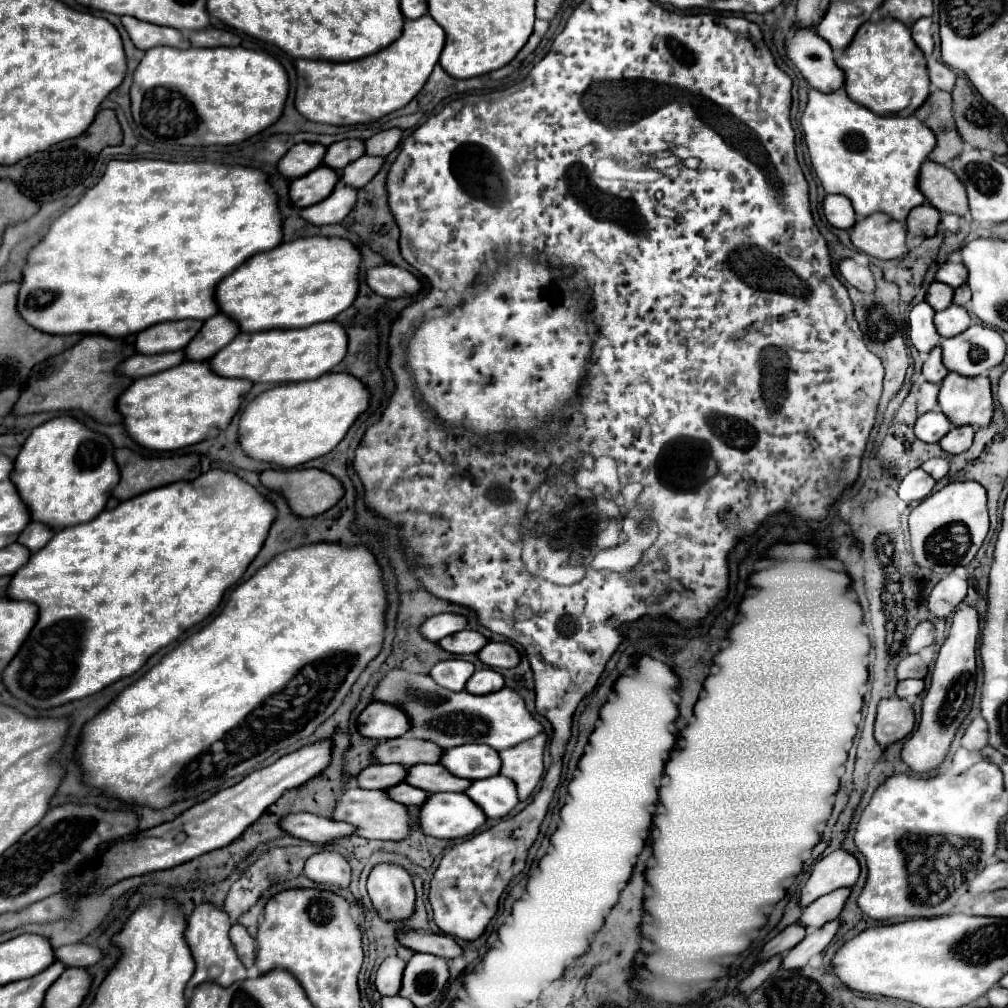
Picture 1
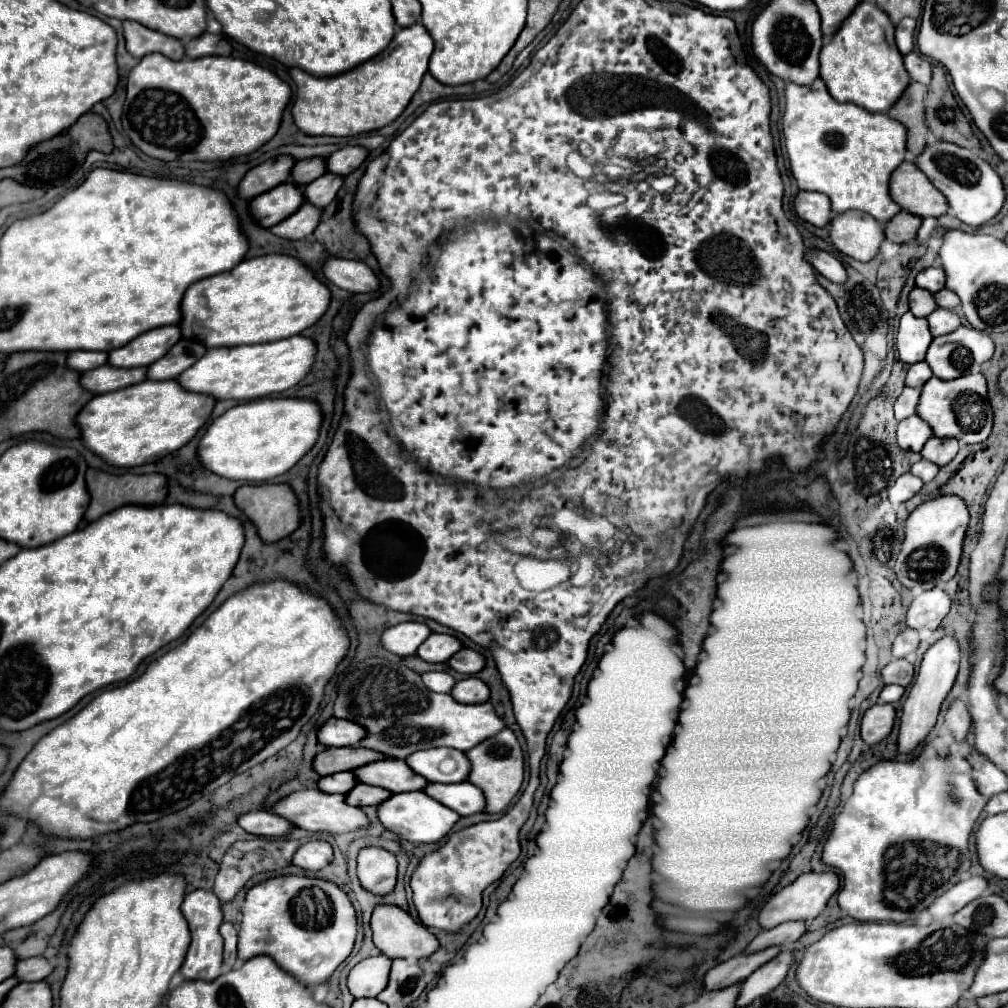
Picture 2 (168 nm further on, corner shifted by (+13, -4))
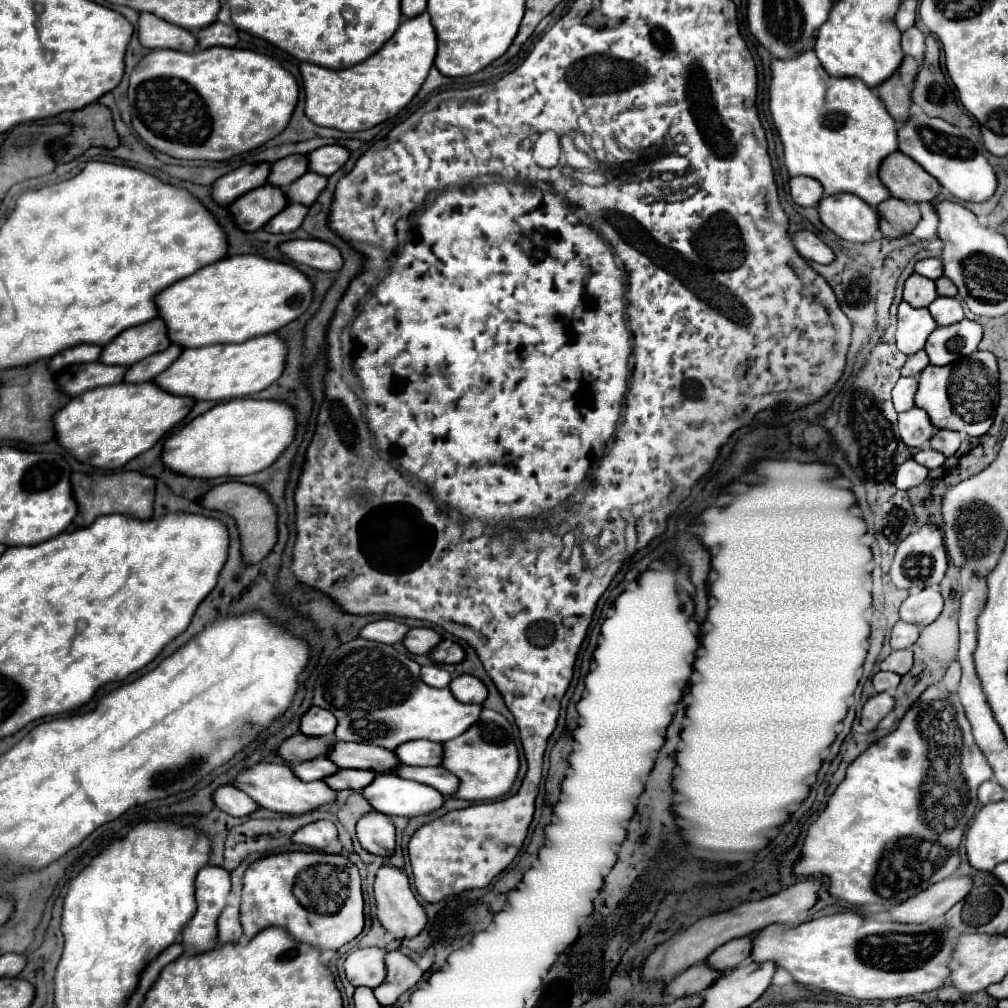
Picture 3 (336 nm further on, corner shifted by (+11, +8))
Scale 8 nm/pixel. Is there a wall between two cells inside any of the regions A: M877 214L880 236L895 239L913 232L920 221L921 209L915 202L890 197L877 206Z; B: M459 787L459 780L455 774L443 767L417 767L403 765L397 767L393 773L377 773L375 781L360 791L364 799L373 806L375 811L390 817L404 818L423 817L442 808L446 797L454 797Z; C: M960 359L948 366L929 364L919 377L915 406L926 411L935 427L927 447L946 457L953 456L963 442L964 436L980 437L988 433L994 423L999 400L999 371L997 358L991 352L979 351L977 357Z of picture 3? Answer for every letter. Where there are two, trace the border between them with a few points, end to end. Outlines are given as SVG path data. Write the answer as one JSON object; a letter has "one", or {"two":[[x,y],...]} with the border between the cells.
{"A":"one","B":{"two":[[393,772],[406,779],[413,779],[431,785],[445,797]]},"C":{"two":[[935,429],[953,429],[964,435]]}}

